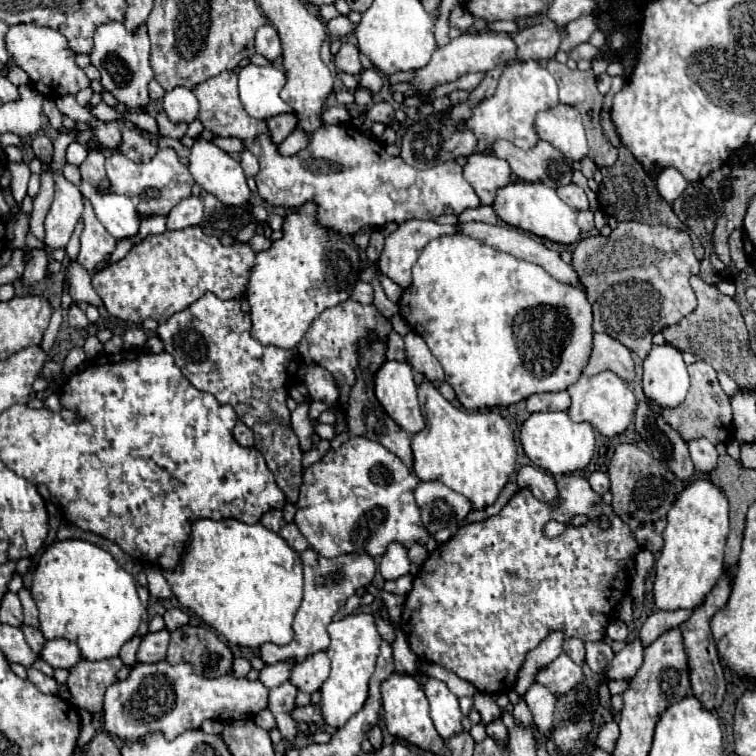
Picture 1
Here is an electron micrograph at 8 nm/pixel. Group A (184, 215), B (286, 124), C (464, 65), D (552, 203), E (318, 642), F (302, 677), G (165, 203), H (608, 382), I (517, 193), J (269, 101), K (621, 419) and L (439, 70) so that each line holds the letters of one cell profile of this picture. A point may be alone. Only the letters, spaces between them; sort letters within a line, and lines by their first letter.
A
B
C L
D I
E
F
G
H K
J

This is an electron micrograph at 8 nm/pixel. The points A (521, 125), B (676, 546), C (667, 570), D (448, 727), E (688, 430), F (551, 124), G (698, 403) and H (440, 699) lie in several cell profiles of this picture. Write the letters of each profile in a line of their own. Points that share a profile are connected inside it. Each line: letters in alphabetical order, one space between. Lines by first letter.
A
B C
D H
E G
F

